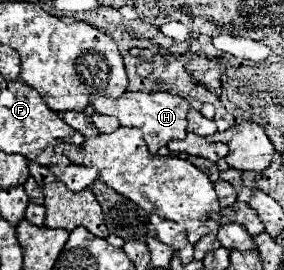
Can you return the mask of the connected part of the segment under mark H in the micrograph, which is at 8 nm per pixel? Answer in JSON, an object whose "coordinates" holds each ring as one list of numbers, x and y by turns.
{"coordinates":[[127,91,125,95,113,99,113,97,95,97,91,101,91,105,95,107,97,113,101,115,113,115,121,121,123,127,137,127,143,131,143,137,145,137,145,143,147,143,147,149,149,153,157,153,159,147,167,145,171,139,185,139,187,135,187,111,189,111,189,105,183,97,179,95,171,95,171,93,165,93,165,91,157,91,157,93,133,93,133,91]]}

